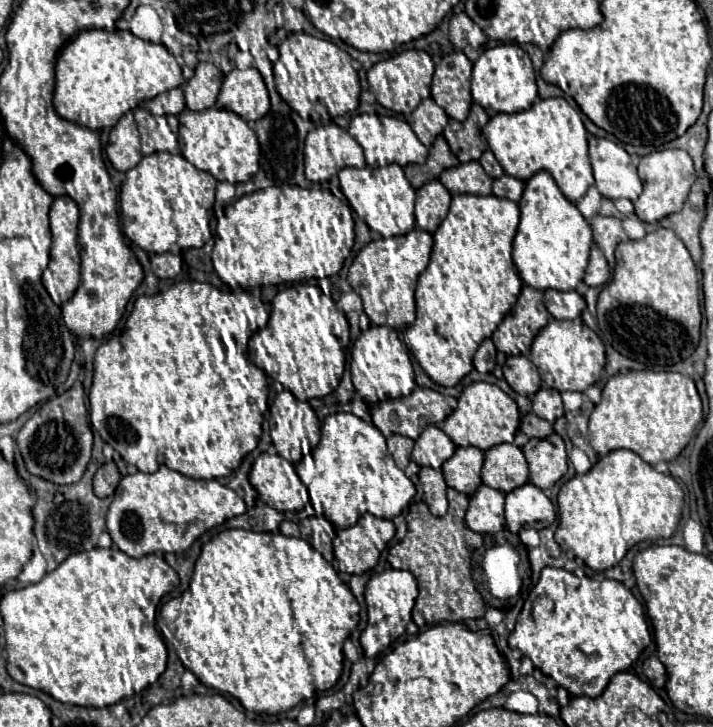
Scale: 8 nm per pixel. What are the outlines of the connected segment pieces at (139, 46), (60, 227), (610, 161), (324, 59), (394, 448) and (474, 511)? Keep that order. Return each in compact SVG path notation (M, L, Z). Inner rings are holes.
M84 30L58 56L54 108L70 122L102 130L112 128L128 110L184 82L182 68L166 46L142 40L130 30Z
M58 196L52 202L49 211L50 230L52 230L52 250L48 267L43 272L42 282L53 302L57 305L64 304L78 286L80 280L80 252L78 252L78 206L70 196Z
M588 134L588 144L598 192L610 200L636 200L642 194L642 180L628 152L622 146L592 134Z
M304 32L287 36L278 50L279 59L273 65L276 90L304 120L322 126L326 124L326 114L336 118L358 108L362 88L346 50Z
M394 434L386 442L388 442L388 450L394 456L396 464L404 470L408 466L408 462L410 462L410 454L412 454L412 448L414 448L414 440L410 440L406 436Z
M482 484L476 494L470 496L466 524L478 534L500 532L504 528L504 494Z

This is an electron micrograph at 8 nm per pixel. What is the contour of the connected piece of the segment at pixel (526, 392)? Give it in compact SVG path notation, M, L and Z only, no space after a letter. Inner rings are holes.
M510 356L506 360L502 372L504 372L508 386L522 396L532 398L542 386L536 366L526 356Z

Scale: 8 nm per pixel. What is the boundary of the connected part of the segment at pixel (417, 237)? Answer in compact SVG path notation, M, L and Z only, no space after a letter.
M420 228L404 236L382 238L366 244L354 258L348 274L348 284L362 298L364 312L376 326L390 326L404 330L414 324L416 302L414 290L420 274L426 270L432 252L432 236Z

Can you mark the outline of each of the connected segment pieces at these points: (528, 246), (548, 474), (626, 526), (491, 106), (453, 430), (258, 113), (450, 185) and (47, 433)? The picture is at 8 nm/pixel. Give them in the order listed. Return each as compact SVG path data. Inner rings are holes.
M548 172L534 174L520 200L520 226L514 238L512 258L524 284L536 290L576 290L582 282L588 254L592 248L592 230L578 208L566 200Z
M558 434L544 440L532 438L522 452L530 466L530 484L542 490L550 490L568 470L566 446Z
M614 450L608 456L600 458L590 472L578 474L568 480L558 494L558 528L556 528L556 542L560 548L570 550L576 558L584 560L584 564L596 572L604 572L614 568L638 542L644 540L660 540L670 538L680 522L684 506L684 492L680 484L668 476L656 472L650 464L646 464L638 454L632 450Z
M500 44L488 48L474 62L472 70L472 98L486 110L494 112L522 112L536 100L536 76L528 54L518 44Z
M474 382L460 394L458 408L444 420L442 430L450 436L450 440L456 446L474 446L480 450L490 450L492 446L514 442L518 426L520 426L520 412L516 402L494 384Z
M234 68L228 72L224 76L216 106L238 114L246 122L260 120L270 110L270 98L258 70Z
M480 162L458 164L450 170L444 170L438 178L452 196L456 194L476 194L488 196L492 194L492 178L482 170Z
M74 386L68 392L42 404L22 426L16 442L30 474L54 484L78 482L92 454L92 428L88 424L82 386Z

